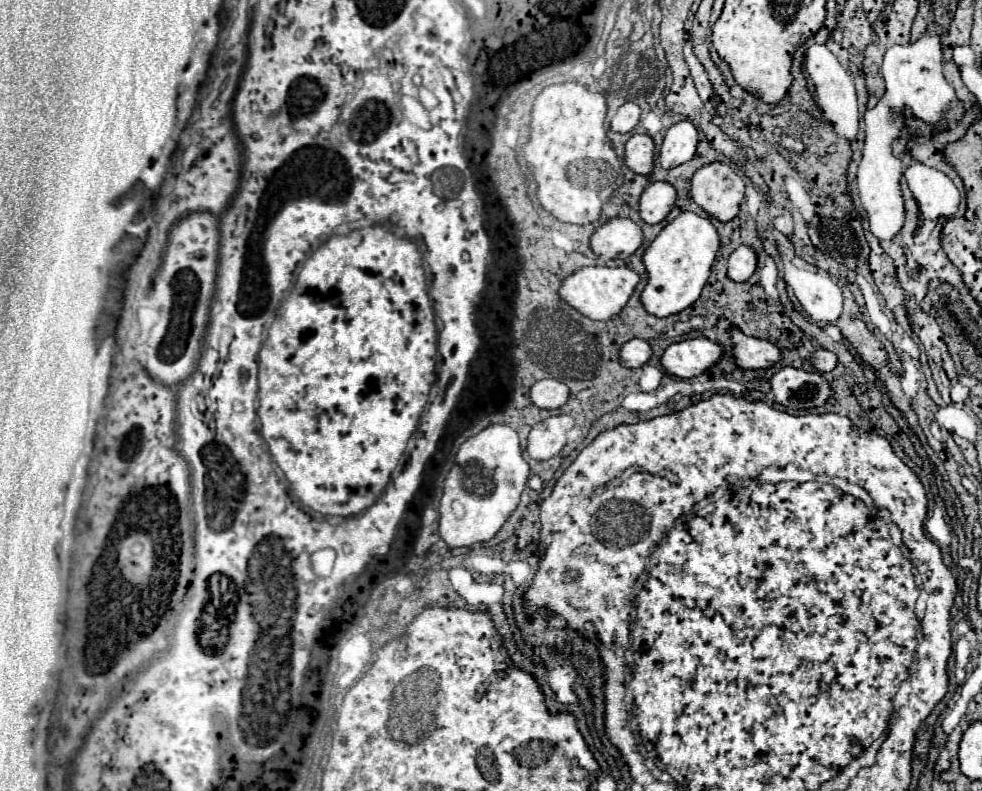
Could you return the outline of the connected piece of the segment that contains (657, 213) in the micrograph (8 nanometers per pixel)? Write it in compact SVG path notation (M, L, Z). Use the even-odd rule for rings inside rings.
M669 182L649 184L639 198L639 216L645 224L659 224L675 206L675 188Z

